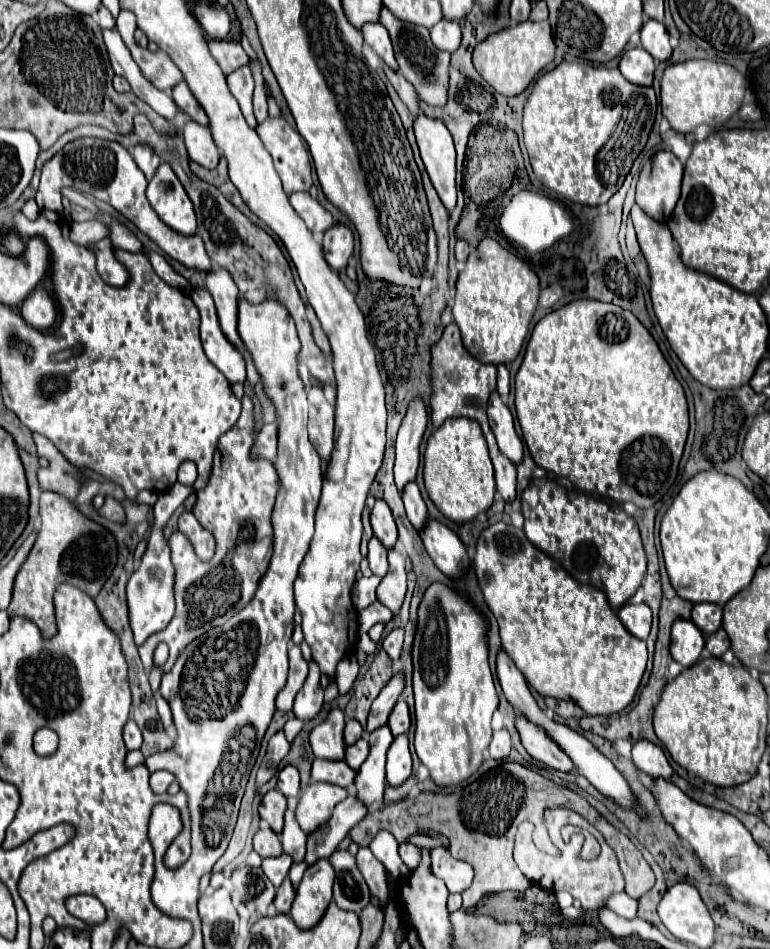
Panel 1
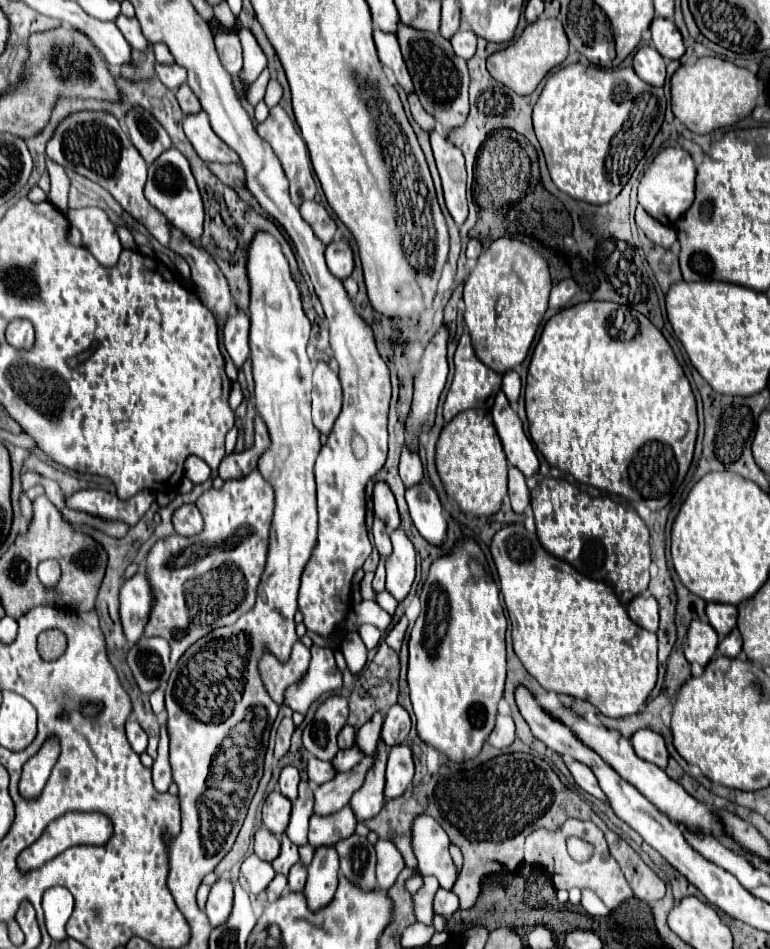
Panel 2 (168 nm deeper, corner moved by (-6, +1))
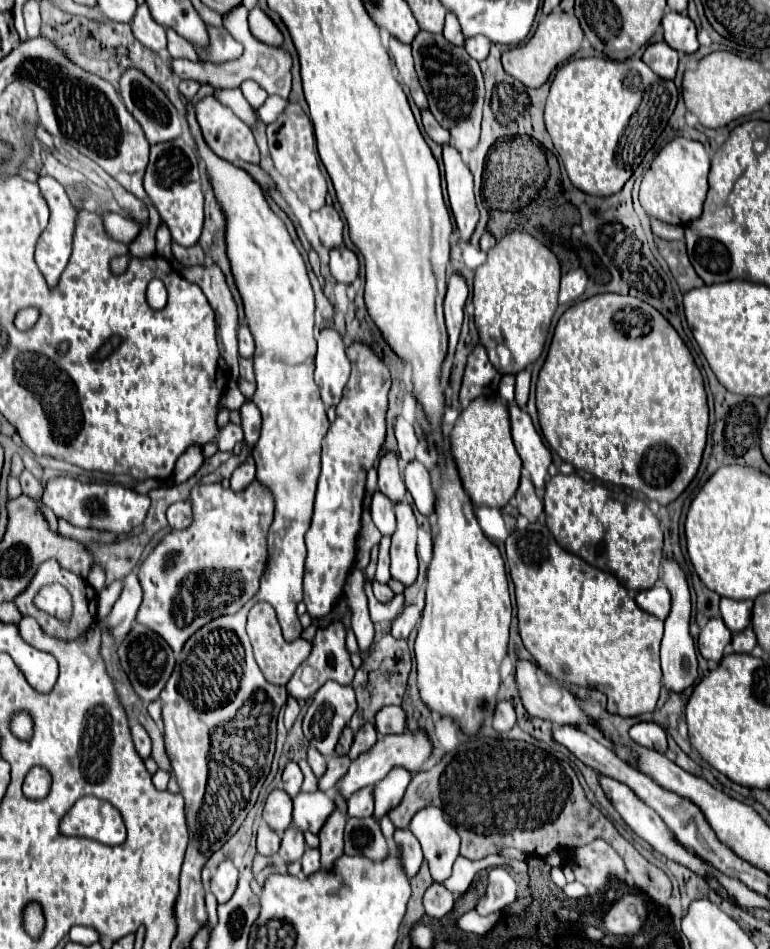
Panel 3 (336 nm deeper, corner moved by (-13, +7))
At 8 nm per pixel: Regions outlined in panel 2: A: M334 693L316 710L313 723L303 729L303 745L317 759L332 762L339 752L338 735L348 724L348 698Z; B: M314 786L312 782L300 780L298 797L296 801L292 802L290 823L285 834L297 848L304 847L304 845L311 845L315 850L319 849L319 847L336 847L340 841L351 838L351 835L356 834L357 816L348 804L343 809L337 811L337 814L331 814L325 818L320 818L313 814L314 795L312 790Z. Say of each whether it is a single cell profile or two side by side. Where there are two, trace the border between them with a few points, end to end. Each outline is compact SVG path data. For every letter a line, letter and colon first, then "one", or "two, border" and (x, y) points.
A: one
B: two, border (314, 814), (308, 824), (308, 844)

